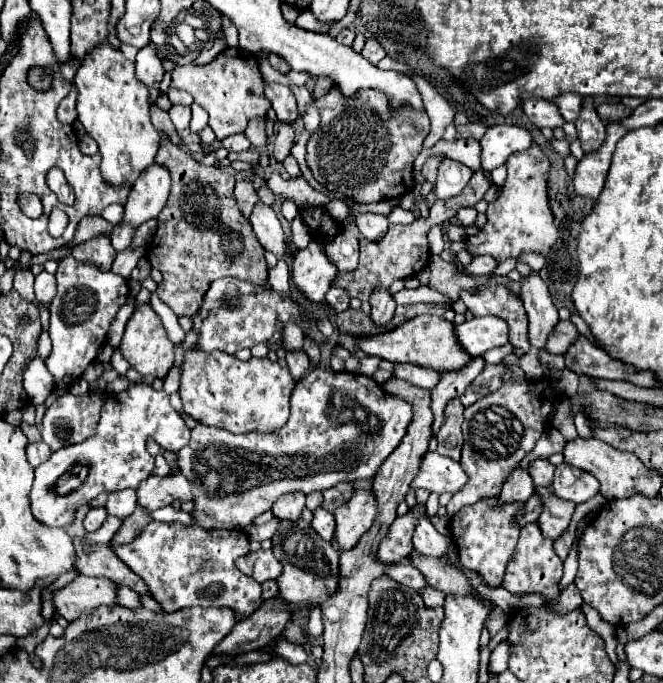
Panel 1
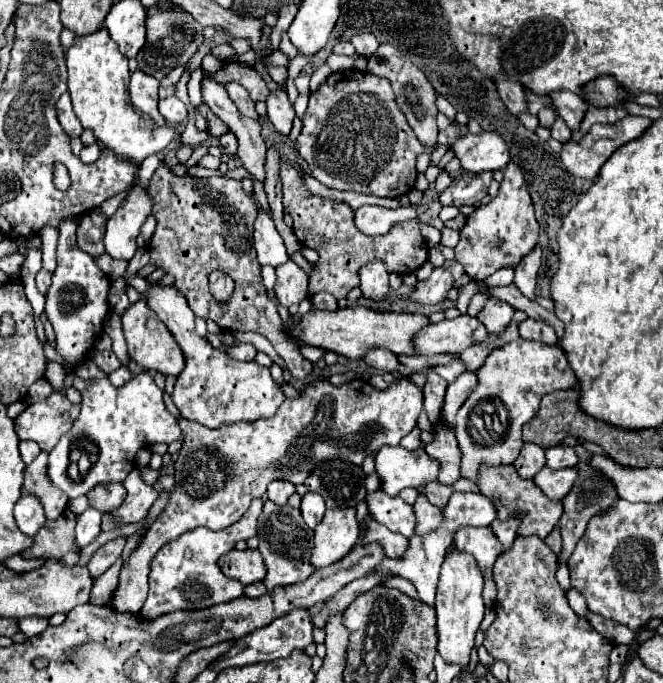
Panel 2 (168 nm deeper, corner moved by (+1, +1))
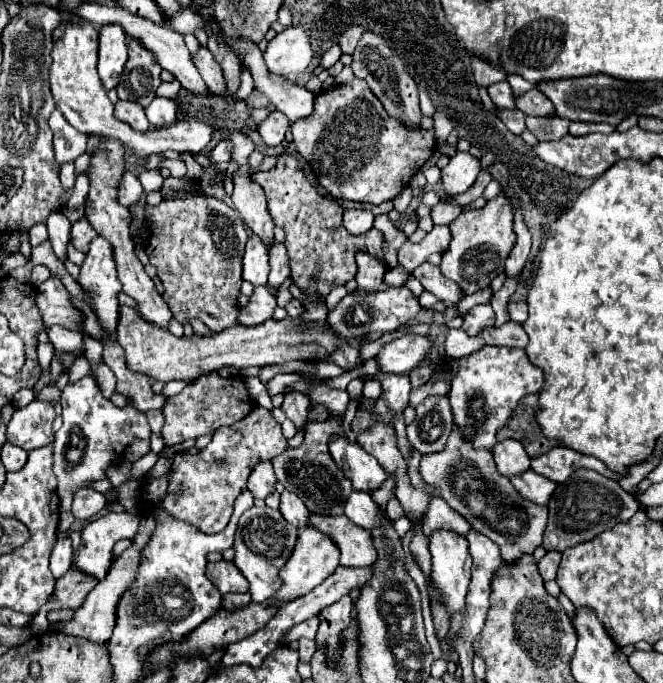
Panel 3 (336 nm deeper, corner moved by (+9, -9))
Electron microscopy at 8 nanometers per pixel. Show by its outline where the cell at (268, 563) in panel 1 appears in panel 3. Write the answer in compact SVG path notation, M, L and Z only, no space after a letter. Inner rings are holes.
M210 562L206 568L208 580L222 592L248 592L248 580L236 570L234 562Z

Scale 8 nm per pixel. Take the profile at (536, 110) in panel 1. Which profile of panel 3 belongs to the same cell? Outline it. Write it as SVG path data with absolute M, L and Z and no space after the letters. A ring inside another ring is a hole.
M472 58L472 68L474 68L474 80L482 88L488 88L490 84L506 80L506 72L504 70L496 68L496 66L480 60L480 58Z

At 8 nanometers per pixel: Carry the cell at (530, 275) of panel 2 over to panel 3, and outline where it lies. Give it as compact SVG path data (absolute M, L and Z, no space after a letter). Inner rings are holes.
M516 210L514 212L514 226L516 226L516 246L514 250L510 252L508 256L508 262L506 262L506 276L508 278L514 278L522 272L522 268L526 266L528 262L528 254L530 254L530 232L524 224L524 218L522 218L522 212Z

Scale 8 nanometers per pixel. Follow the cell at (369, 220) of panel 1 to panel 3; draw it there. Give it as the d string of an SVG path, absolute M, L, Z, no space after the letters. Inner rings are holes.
M346 210L344 212L344 228L354 236L368 232L372 228L372 222L374 222L374 214L368 210Z

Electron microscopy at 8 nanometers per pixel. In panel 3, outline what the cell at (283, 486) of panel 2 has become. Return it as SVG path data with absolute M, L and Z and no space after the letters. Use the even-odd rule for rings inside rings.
M262 462L252 470L248 478L248 490L252 492L254 498L260 498L260 500L264 500L268 494L276 490L276 474L270 462Z

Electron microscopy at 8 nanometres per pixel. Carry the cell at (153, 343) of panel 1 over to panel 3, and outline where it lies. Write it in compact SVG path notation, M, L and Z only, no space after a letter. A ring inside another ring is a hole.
M122 306L120 318L116 326L116 340L126 352L126 364L130 370L146 374L160 382L170 380L194 380L200 374L220 370L224 366L230 368L248 368L248 366L270 366L270 364L284 364L290 360L328 360L328 354L336 350L336 346L344 342L352 342L340 338L338 334L330 334L328 322L324 326L316 322L304 322L300 318L286 318L286 320L268 320L260 326L232 326L222 330L220 334L212 334L210 338L202 336L184 336L176 338L174 334L152 326L146 322L138 310Z

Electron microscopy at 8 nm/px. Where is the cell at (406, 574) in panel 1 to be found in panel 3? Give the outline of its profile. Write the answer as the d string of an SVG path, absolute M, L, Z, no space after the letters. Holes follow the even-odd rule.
M312 616L312 618L300 622L298 626L294 626L294 628L286 634L286 640L288 640L288 642L300 640L300 638L310 638L310 640L314 640L318 626L320 626L320 616Z

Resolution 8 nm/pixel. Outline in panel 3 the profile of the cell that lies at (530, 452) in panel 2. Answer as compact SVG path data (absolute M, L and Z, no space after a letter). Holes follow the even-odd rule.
M516 440L498 442L494 446L492 454L494 454L494 462L498 466L498 472L504 474L506 478L516 476L516 474L524 474L524 470L530 468L530 456L526 454L524 446Z

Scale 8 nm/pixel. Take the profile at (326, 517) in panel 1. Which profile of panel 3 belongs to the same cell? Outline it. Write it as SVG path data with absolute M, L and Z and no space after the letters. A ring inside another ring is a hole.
M282 492L282 500L280 500L280 512L282 516L294 526L294 528L308 528L308 514L312 514L304 502L300 502L300 498L296 498L296 494L290 492Z

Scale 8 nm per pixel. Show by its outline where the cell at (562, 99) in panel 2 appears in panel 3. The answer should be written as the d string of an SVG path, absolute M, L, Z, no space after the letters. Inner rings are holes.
M532 88L530 92L522 94L522 96L516 96L516 106L518 110L522 110L526 116L548 116L548 114L556 114L552 102L538 90L538 88Z

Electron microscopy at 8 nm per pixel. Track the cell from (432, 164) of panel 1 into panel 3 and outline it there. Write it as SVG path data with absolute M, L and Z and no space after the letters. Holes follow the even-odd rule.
M364 32L356 50L354 50L354 54L352 54L352 58L354 58L354 62L352 62L354 76L368 82L368 86L372 88L376 98L384 104L386 112L392 118L402 120L402 124L408 126L408 128L420 128L422 112L420 112L416 82L406 72L402 60L386 46L386 42L382 38L378 38L376 34L372 34L372 32Z

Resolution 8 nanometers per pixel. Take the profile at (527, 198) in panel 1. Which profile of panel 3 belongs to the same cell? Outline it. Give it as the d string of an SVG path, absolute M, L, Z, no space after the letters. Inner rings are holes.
M500 192L496 198L488 200L484 208L478 210L464 210L452 224L452 240L448 250L442 256L440 270L446 278L458 282L464 286L462 290L466 294L474 294L482 288L488 288L490 282L504 272L504 260L512 252L512 246L516 244L516 232L512 226L512 204Z

